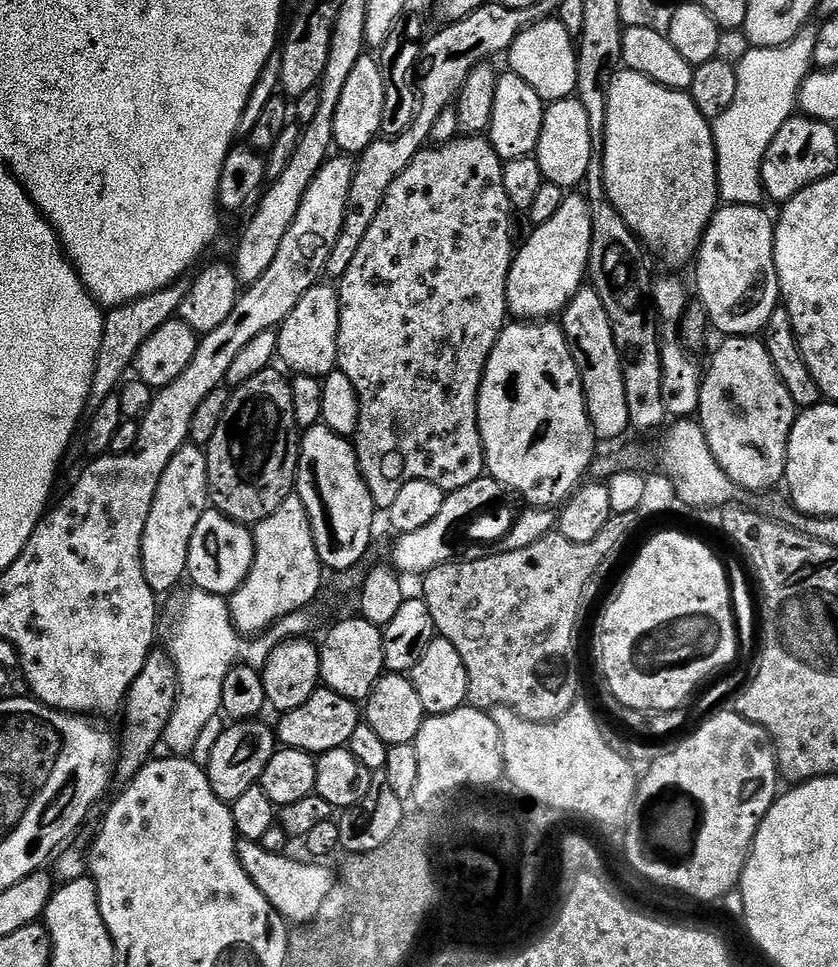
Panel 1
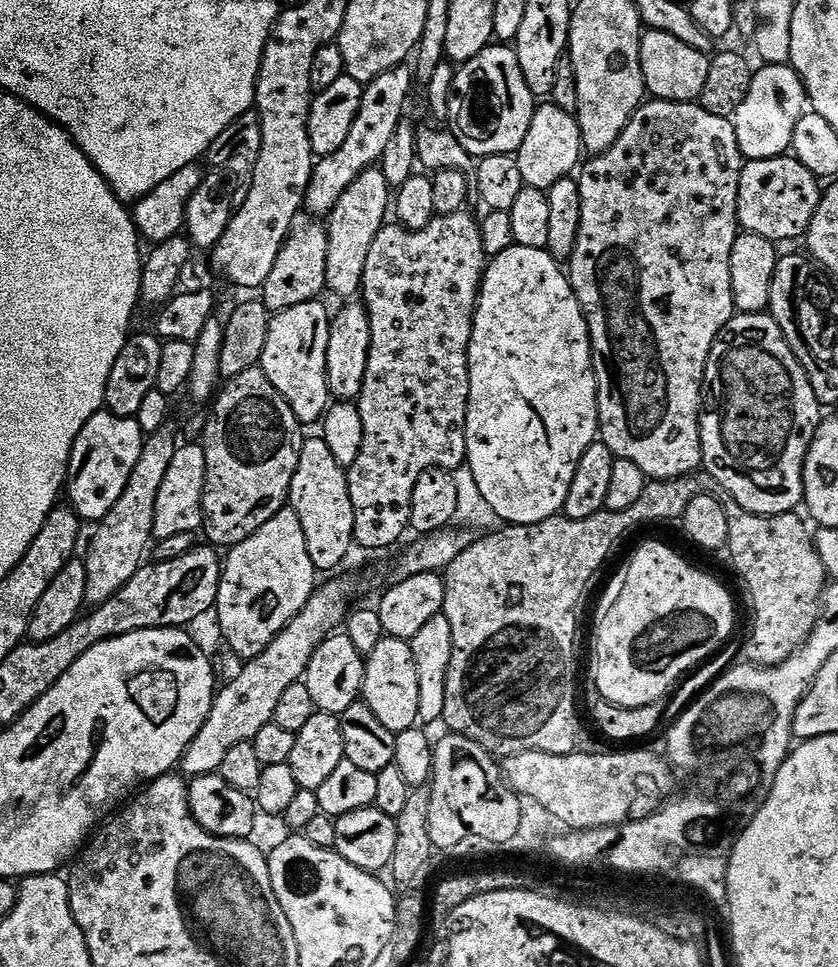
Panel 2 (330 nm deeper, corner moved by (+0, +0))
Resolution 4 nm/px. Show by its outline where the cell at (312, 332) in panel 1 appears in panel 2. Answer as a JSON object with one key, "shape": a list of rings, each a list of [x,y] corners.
{"shape":[[[380,166],[368,168],[362,174],[358,174],[354,182],[350,182],[346,194],[342,194],[342,198],[336,203],[336,209],[326,220],[328,230],[326,282],[329,293],[352,298],[363,289],[366,258],[370,258],[370,246],[374,246],[374,238],[378,238],[378,234],[389,219],[393,200],[394,188],[388,184]]]}

